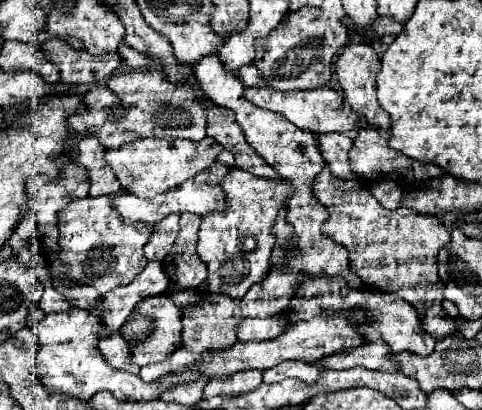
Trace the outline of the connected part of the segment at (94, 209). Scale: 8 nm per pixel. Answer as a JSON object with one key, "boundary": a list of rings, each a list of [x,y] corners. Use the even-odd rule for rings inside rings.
{"boundary":[[[121,189],[119,193],[111,193],[111,195],[75,199],[59,211],[59,215],[57,215],[57,219],[59,219],[59,255],[63,257],[65,267],[69,271],[51,269],[53,283],[61,281],[65,275],[71,281],[99,287],[101,281],[97,277],[91,277],[91,273],[93,273],[93,269],[105,267],[105,273],[109,273],[109,289],[113,289],[117,285],[129,285],[143,271],[143,267],[147,263],[147,259],[143,255],[143,247],[153,233],[153,225],[149,225],[149,223],[125,225],[121,221],[119,213],[111,207],[111,201],[125,193],[127,191]]]}

